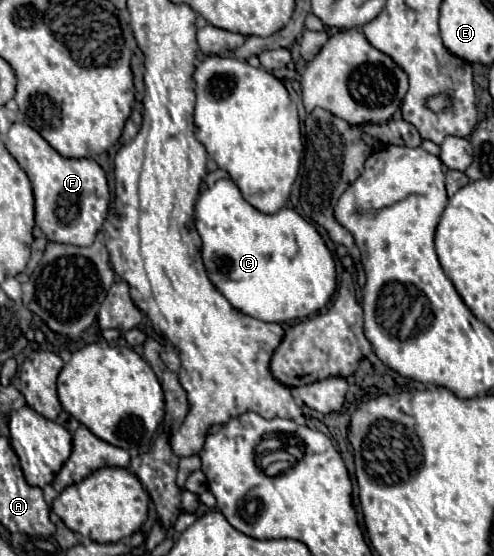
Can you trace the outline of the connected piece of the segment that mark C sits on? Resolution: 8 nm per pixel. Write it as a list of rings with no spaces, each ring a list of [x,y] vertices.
[[[219,179],[211,189],[207,189],[195,203],[195,229],[203,241],[203,263],[211,283],[225,295],[225,299],[245,315],[259,321],[285,323],[293,319],[303,319],[319,309],[323,309],[337,285],[335,261],[327,249],[323,237],[313,223],[303,219],[297,211],[283,207],[273,215],[265,215],[249,205],[239,187],[231,179]]]

